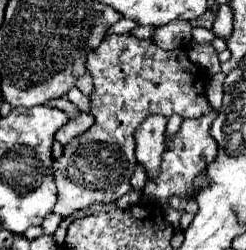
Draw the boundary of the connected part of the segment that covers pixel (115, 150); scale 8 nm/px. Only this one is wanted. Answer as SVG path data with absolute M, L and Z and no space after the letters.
M132 32L128 34L110 34L102 40L98 50L94 50L88 60L88 72L94 80L94 94L90 96L92 102L92 114L94 124L86 134L74 138L68 146L64 146L62 158L54 160L54 178L58 186L58 202L52 212L60 216L68 216L74 210L92 206L92 204L112 204L118 202L122 196L126 196L132 190L130 178L136 170L136 156L134 156L134 132L138 126L152 114L162 114L170 118L172 114L178 114L182 118L200 118L206 116L212 108L206 98L206 82L208 74L202 72L198 66L194 66L188 58L188 48L180 46L174 50L162 50L156 46L152 38L142 40L136 38Z

